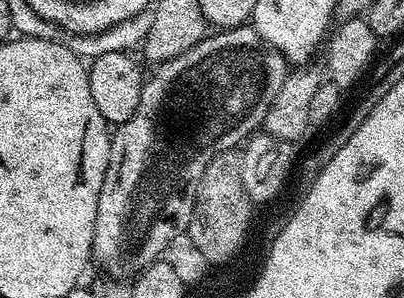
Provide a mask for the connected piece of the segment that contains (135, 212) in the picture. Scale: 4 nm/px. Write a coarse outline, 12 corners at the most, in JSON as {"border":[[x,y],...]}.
{"border":[[253,24],[157,66],[110,138],[90,255],[130,279],[190,228],[286,58]]}

